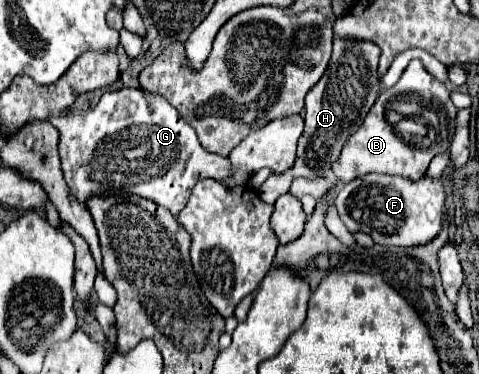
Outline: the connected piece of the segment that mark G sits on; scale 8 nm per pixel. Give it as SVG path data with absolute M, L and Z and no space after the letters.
M113 89L105 91L91 111L65 111L61 117L53 117L51 123L59 129L59 157L63 175L73 197L85 205L85 201L93 195L103 195L103 191L125 191L135 193L145 199L155 201L161 207L167 207L173 215L177 215L189 201L191 187L203 177L225 179L233 175L233 167L229 165L229 157L221 157L217 153L209 153L199 141L197 133L191 125L187 125L177 109L173 109L165 99L153 93L145 93L143 89Z

